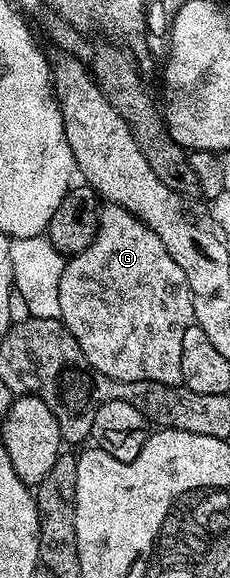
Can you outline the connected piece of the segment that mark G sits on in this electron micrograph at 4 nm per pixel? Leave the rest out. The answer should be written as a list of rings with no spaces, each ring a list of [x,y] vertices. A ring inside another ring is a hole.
[[[102,204],[97,214],[97,234],[91,247],[87,247],[81,253],[72,254],[66,260],[63,279],[59,279],[59,307],[61,308],[59,319],[69,328],[71,335],[75,335],[83,355],[89,361],[89,366],[96,372],[107,375],[112,381],[154,381],[168,385],[181,384],[183,331],[187,331],[187,327],[194,324],[191,287],[187,283],[187,275],[183,275],[183,267],[179,267],[179,263],[171,259],[171,251],[163,247],[163,239],[159,239],[159,235],[155,235],[151,227],[143,224],[134,213],[127,211],[122,205]]]

